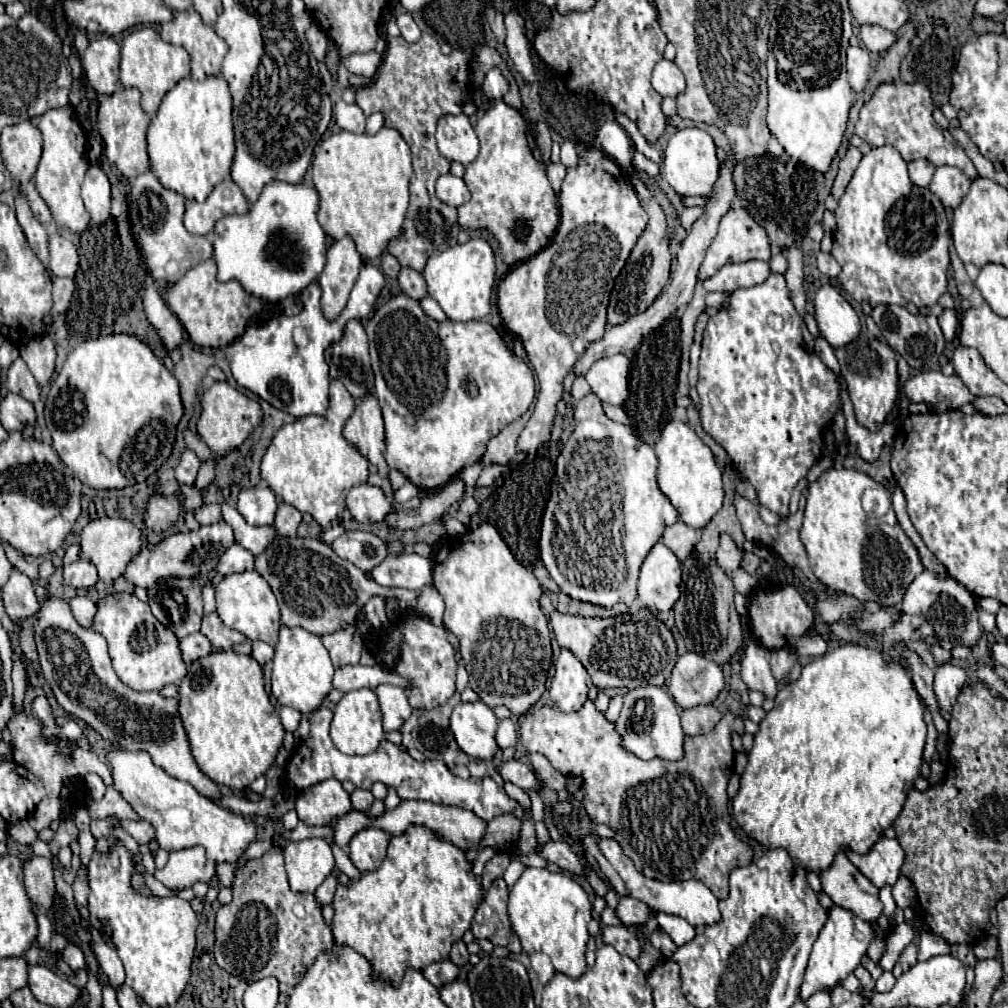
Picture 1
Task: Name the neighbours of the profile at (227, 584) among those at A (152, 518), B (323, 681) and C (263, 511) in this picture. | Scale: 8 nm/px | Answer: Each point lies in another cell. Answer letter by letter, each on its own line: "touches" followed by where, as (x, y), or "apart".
A: apart
B: touches (277, 635)
C: apart

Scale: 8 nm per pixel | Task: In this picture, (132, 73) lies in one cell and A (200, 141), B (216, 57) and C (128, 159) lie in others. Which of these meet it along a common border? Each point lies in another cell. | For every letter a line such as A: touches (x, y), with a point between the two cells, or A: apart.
A: touches (167, 92)
B: touches (178, 46)
C: touches (140, 99)

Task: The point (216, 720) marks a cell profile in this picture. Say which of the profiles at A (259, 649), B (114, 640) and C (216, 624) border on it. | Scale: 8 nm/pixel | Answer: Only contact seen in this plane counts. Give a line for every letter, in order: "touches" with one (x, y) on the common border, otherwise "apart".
A: touches (256, 659)
B: touches (185, 675)
C: touches (222, 650)

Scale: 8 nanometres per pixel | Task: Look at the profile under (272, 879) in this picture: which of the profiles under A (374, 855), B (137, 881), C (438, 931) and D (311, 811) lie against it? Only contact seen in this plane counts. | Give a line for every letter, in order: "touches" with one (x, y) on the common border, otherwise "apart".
A: apart
B: apart
C: touches (332, 935)
D: apart

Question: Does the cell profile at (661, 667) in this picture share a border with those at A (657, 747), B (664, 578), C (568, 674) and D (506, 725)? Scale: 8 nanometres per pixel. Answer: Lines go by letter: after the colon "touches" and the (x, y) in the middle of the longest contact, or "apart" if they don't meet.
A: touches (647, 686)
B: touches (647, 608)
C: touches (580, 662)
D: apart

